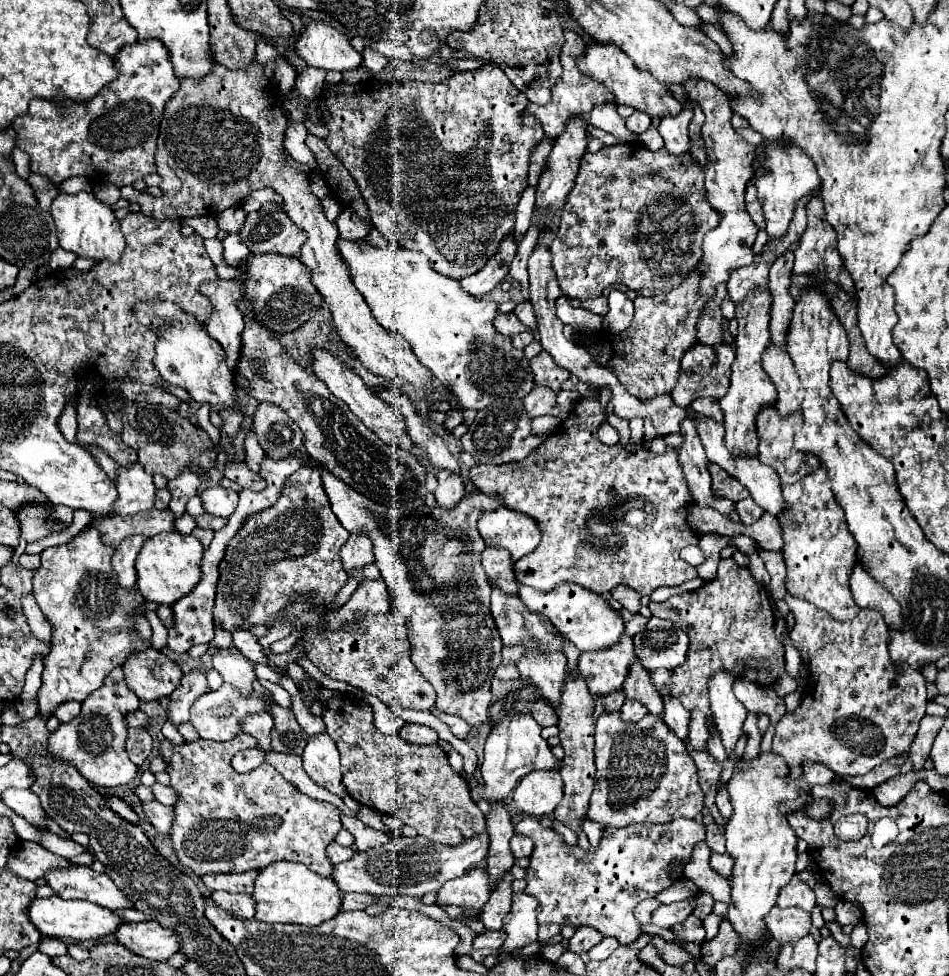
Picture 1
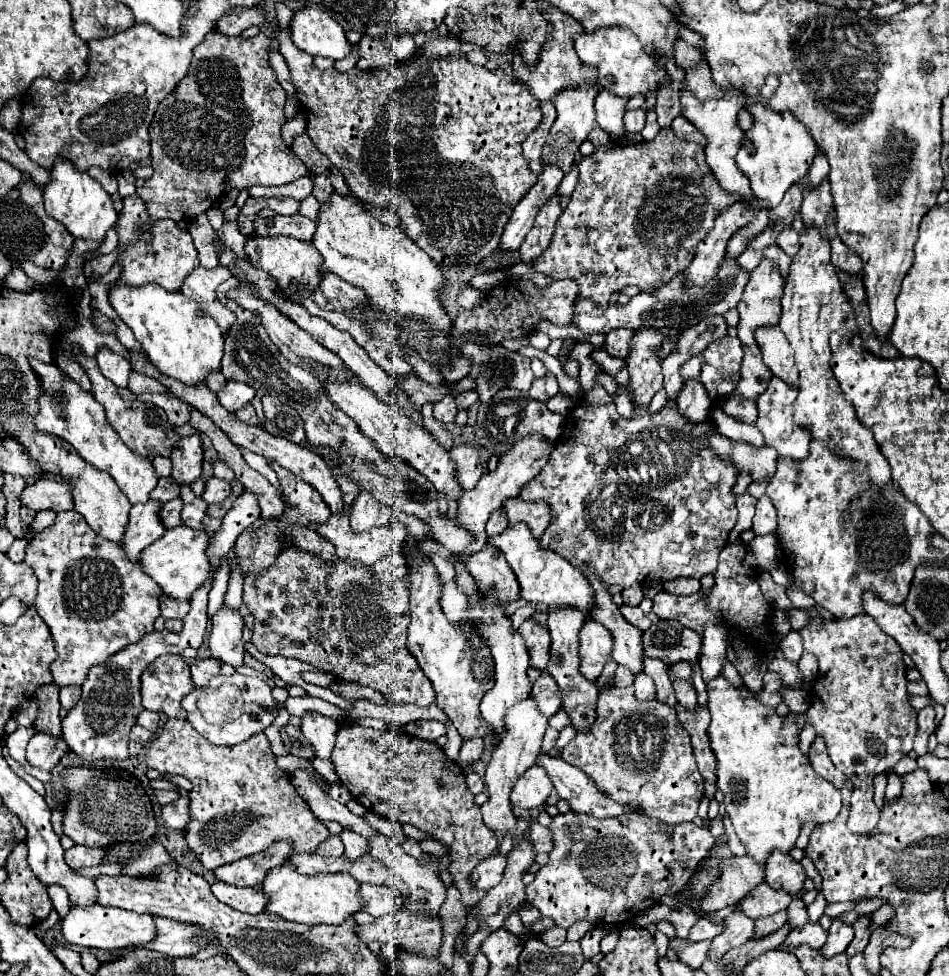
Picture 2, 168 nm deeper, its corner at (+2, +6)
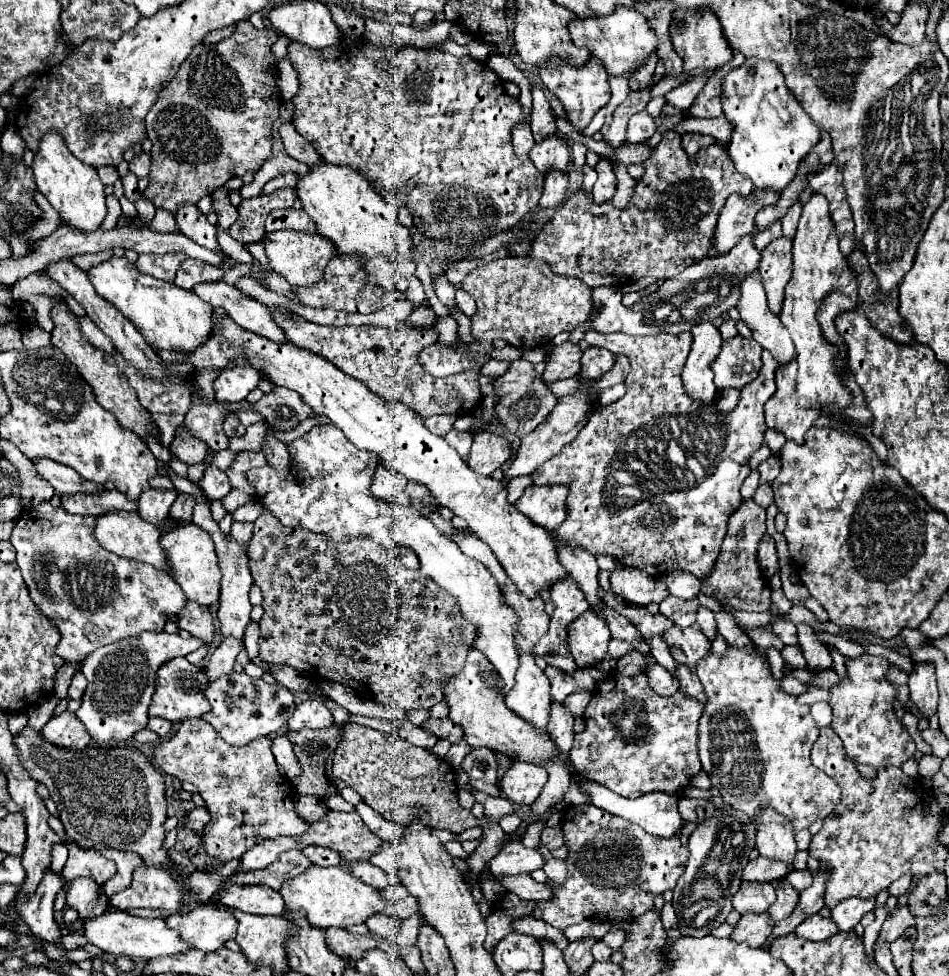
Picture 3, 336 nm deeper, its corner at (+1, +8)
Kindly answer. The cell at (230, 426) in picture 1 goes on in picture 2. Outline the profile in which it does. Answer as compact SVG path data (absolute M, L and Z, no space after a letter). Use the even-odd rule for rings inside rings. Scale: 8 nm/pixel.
M226 381L226 385L218 391L218 401L222 407L226 407L228 411L238 411L242 409L246 403L250 403L254 399L256 391L250 385L244 383L236 383L236 381Z

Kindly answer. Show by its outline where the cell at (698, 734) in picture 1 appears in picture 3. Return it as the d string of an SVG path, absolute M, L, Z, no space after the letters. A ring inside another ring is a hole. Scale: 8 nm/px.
M653 637L651 641L651 649L653 649L653 657L655 657L655 661L659 663L659 665L663 665L665 669L669 669L669 673L677 673L677 663L675 663L675 659L669 655L669 647L665 647L665 643L663 643L663 639L661 637Z

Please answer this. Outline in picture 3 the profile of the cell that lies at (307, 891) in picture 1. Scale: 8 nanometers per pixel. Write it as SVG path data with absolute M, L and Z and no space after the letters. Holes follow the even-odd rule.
M309 867L301 875L285 881L281 885L281 897L285 899L285 909L303 911L311 927L351 927L363 923L369 915L383 911L385 903L377 889L355 879L347 867Z

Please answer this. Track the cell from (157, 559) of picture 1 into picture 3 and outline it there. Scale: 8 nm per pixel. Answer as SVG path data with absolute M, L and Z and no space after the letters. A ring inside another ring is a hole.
M189 521L189 523L183 523L179 527L169 529L167 533L161 533L159 543L167 553L167 567L169 567L167 573L181 585L181 589L185 591L185 597L189 601L195 601L201 605L217 603L221 573L219 573L215 547L213 547L209 533L203 531L199 525Z

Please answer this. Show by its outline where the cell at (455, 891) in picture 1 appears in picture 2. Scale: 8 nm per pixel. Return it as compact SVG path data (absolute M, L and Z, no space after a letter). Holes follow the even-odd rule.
M494 853L474 869L474 873L470 875L470 881L474 883L476 889L488 891L500 883L504 869L506 869L506 863L508 863L506 857L502 857L500 853Z

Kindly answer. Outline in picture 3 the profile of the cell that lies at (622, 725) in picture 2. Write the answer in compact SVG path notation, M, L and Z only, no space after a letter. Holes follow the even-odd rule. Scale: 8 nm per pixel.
M637 673L635 677L619 675L619 681L599 683L593 699L585 709L585 731L575 735L575 743L571 747L571 763L579 775L585 779L597 781L617 795L637 799L651 791L663 791L675 797L685 797L687 787L691 787L691 779L701 771L699 755L697 755L697 721L703 713L703 705L685 697L683 693L675 693L671 697L661 697L653 693L649 687L645 673Z

